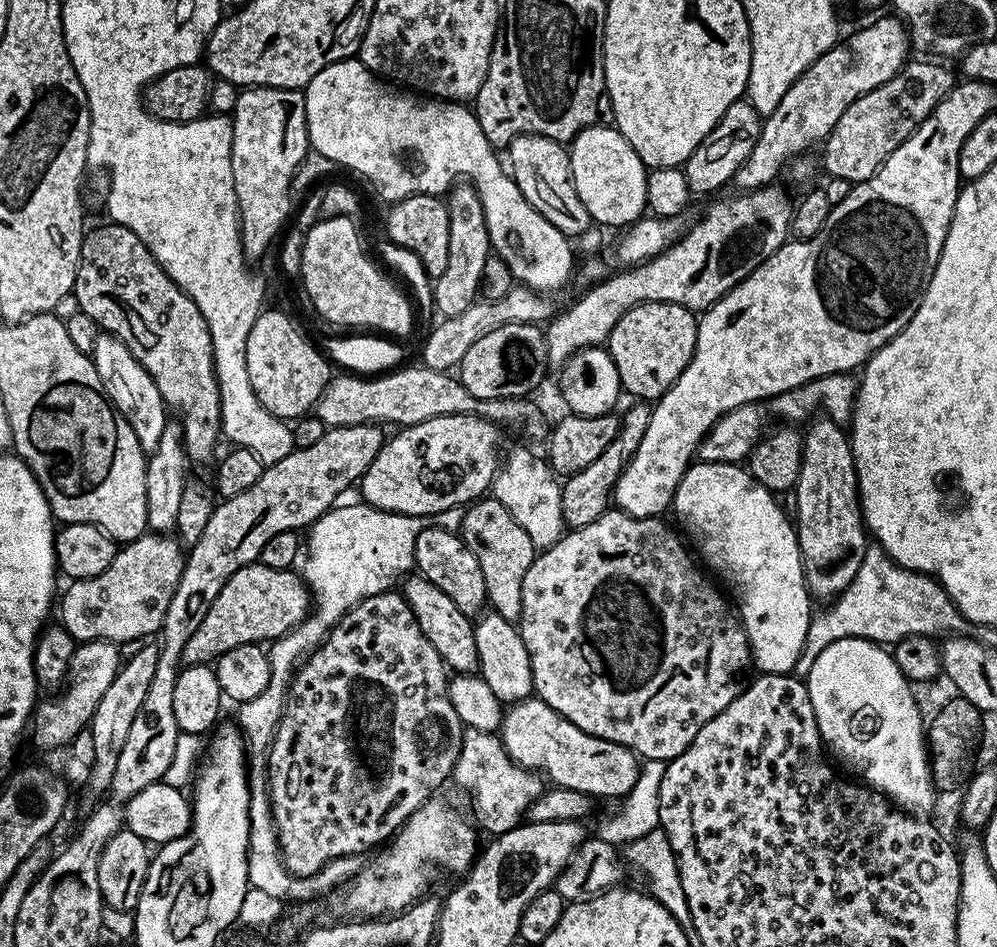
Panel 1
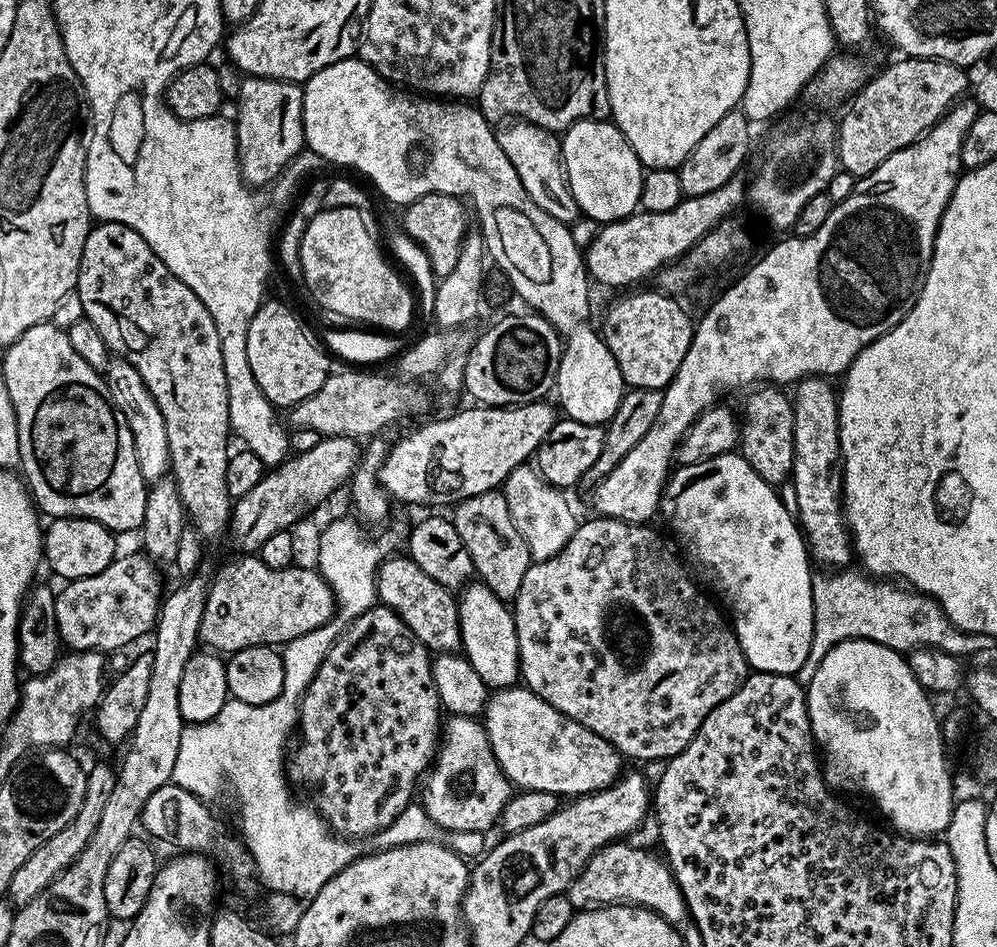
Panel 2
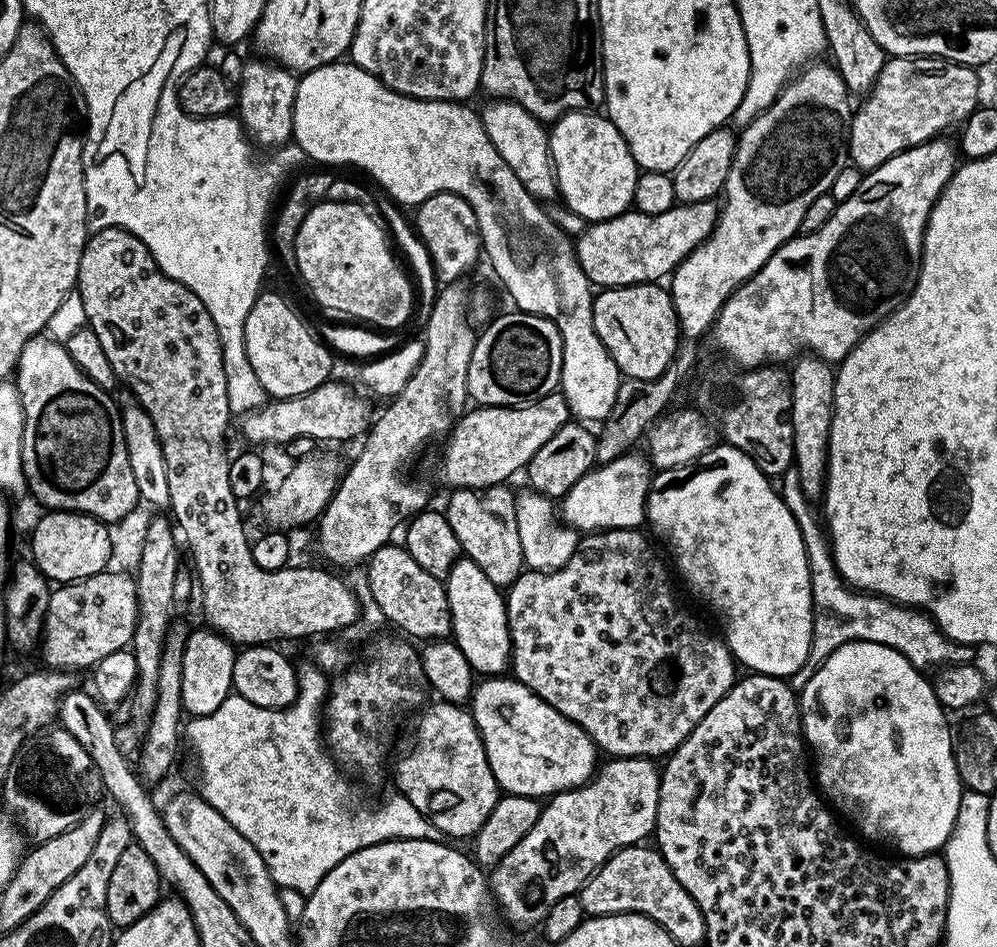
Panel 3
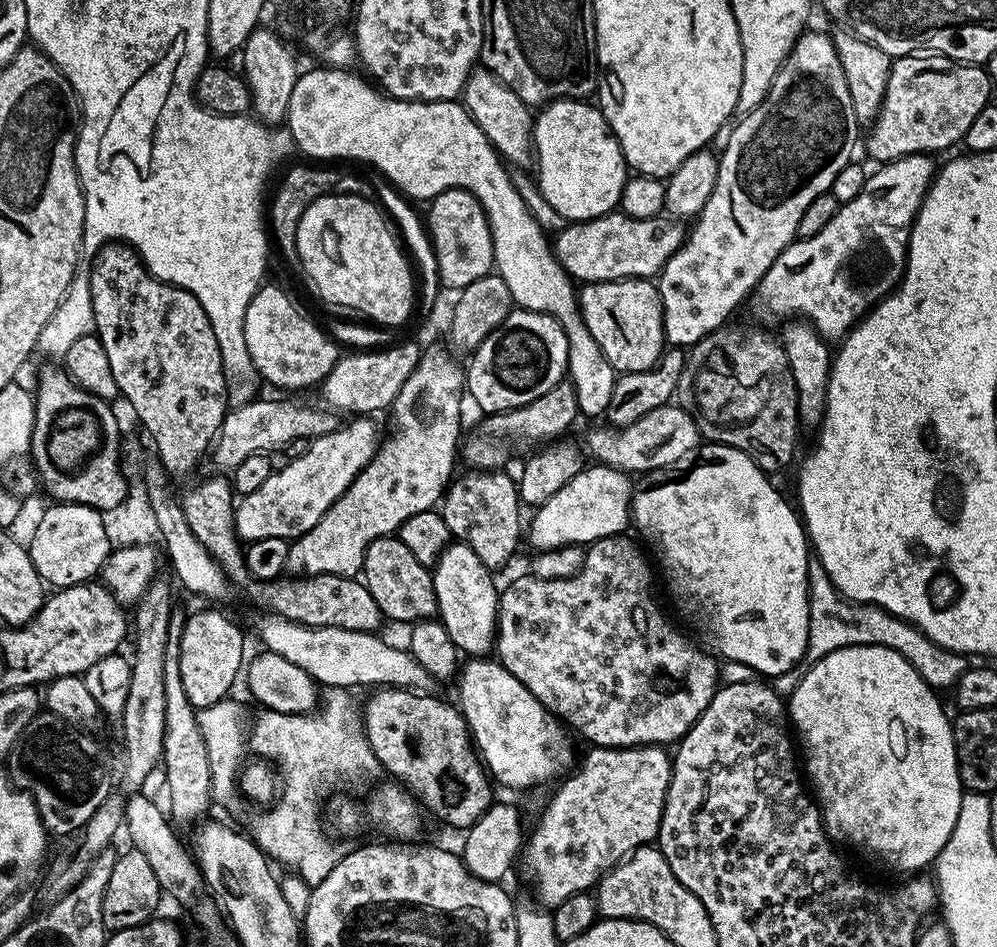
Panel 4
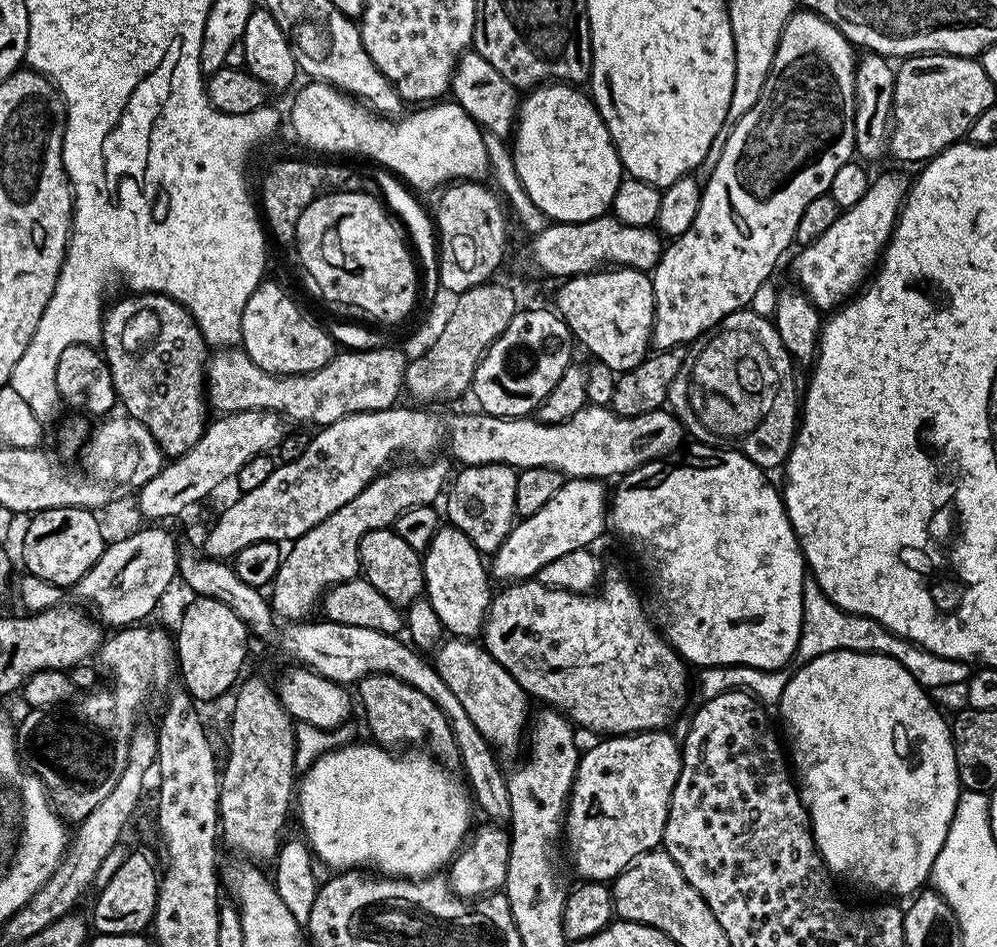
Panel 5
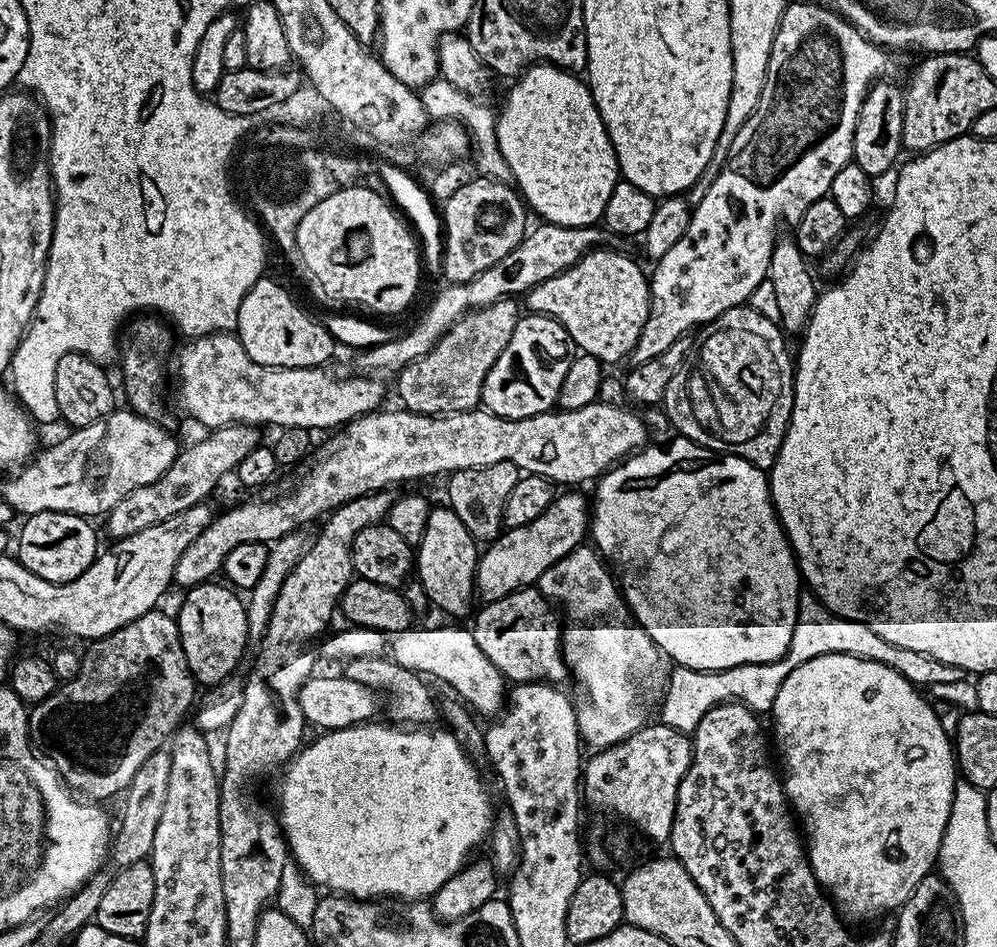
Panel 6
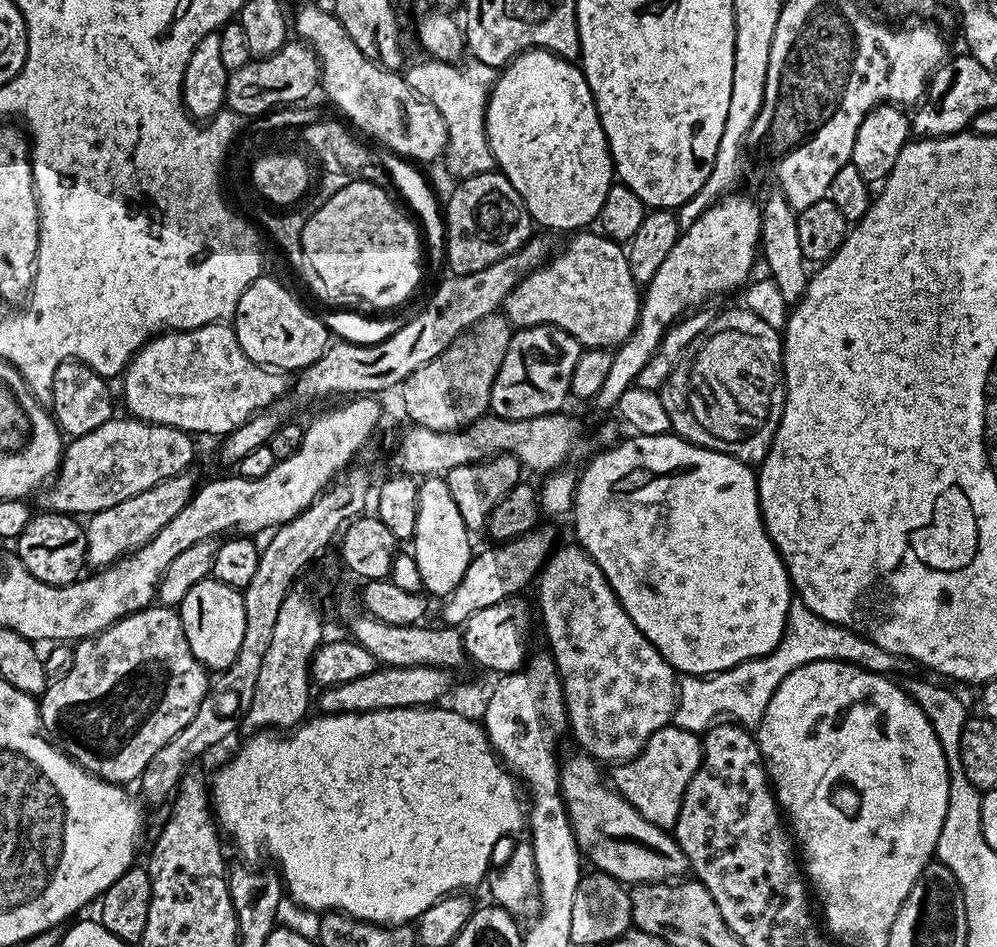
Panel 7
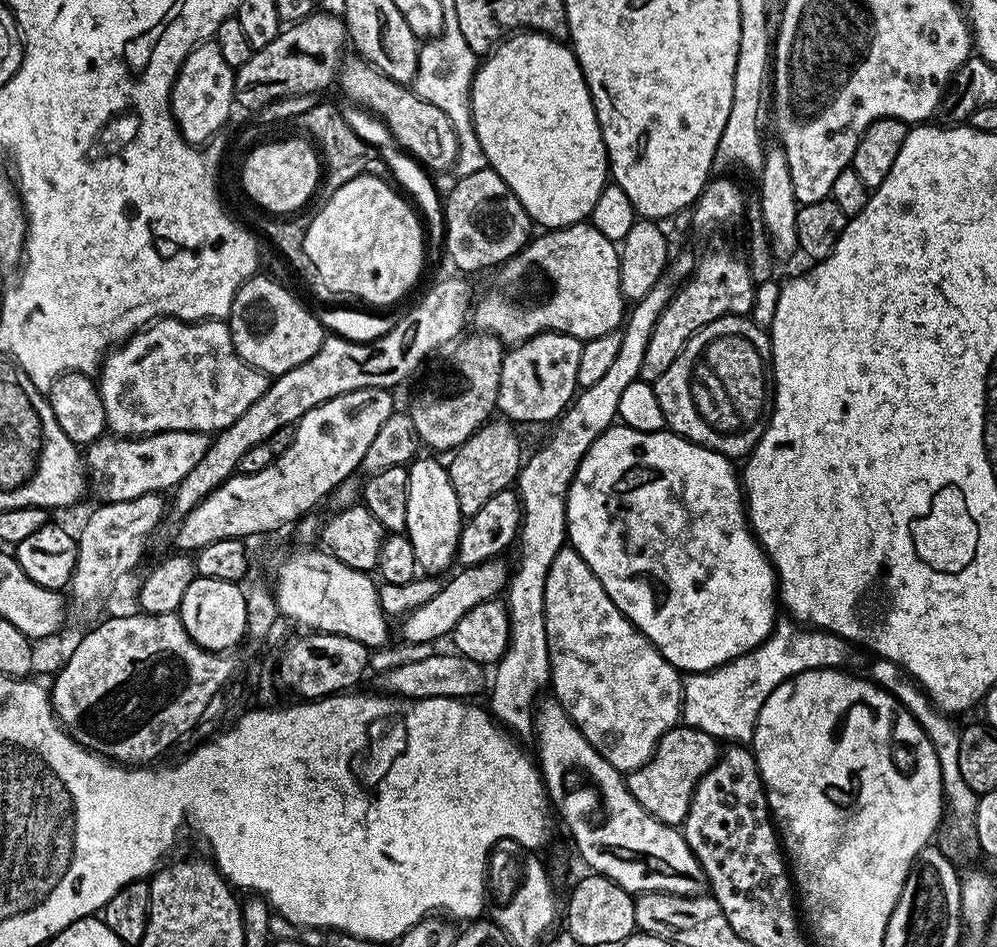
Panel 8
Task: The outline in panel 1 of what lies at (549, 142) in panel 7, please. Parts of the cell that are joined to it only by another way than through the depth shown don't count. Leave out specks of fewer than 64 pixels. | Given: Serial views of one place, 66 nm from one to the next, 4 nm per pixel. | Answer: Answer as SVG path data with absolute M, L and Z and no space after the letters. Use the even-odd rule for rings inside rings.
M598 123L584 128L570 142L572 181L593 221L620 230L645 215L648 172L624 135L614 126L604 127Z

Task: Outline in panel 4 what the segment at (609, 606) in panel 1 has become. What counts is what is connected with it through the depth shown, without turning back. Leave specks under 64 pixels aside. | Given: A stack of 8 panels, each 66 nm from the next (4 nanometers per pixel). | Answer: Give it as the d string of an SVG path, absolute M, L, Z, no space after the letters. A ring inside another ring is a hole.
M621 534L619 536L607 536L601 540L596 540L592 544L587 545L586 551L584 553L584 561L582 566L573 576L567 576L566 578L558 578L557 580L543 580L537 576L531 574L525 574L525 576L520 576L517 578L513 584L503 585L502 591L498 596L498 607L496 610L496 638L494 641L494 652L498 657L504 668L510 672L515 678L518 678L519 682L522 682L523 686L526 686L527 690L530 690L531 694L534 694L534 698L538 702L545 705L549 712L555 714L569 729L571 727L576 732L581 732L589 741L589 745L595 746L597 748L638 748L641 746L672 746L681 740L687 732L694 726L694 722L698 722L698 718L702 714L702 710L706 710L706 706L710 706L710 702L714 698L718 687L718 681L720 680L720 668L718 667L718 660L715 655L709 654L703 647L691 644L670 621L664 617L664 612L662 609L656 605L656 600L652 597L652 568L648 565L648 560L646 557L640 553L640 548L632 540L627 540L627 535Z

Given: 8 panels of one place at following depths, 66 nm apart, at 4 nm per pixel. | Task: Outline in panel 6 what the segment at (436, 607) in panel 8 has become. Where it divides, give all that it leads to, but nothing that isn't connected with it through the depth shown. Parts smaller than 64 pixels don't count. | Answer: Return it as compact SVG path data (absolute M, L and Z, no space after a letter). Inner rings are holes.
M568 490L565 496L557 495L534 522L501 531L488 548L479 553L476 561L476 588L485 601L497 600L520 588L527 588L539 581L540 575L558 558L577 551L590 532L590 504L579 496L579 491Z

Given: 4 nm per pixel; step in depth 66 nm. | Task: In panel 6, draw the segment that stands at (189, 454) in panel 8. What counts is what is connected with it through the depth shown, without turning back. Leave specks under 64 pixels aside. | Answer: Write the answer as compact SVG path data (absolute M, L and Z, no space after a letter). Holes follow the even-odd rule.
M131 410L123 411L112 411L84 428L69 431L70 434L65 440L50 445L45 452L37 451L31 460L12 474L17 476L12 476L5 482L2 498L12 508L13 513L20 515L21 512L21 517L24 518L43 512L69 512L85 518L103 517L134 490L150 486L150 482L158 482L158 478L162 478L162 474L170 470L178 451L178 443L176 444L175 438L163 428L163 423L150 420L147 416L139 416Z

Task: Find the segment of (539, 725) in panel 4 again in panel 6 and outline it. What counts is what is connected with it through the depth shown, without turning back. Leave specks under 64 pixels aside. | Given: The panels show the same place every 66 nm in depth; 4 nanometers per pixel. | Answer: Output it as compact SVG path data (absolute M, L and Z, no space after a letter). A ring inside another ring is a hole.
M413 626L406 631L391 632L388 636L388 652L390 658L404 669L418 672L425 677L432 676L448 684L457 692L455 695L477 715L492 718L503 709L506 702L505 678L479 649L477 640L467 627Z

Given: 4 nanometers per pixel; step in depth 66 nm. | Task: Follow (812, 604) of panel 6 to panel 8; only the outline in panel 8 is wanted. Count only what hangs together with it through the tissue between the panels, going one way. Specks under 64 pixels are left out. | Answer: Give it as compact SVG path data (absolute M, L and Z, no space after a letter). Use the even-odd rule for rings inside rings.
M791 618L777 619L772 635L752 652L742 654L728 664L711 668L709 672L693 672L683 677L683 723L716 737L720 742L751 741L758 714L762 706L766 706L766 698L770 698L782 682L815 668L851 669L852 651L852 641L832 632L801 626Z

